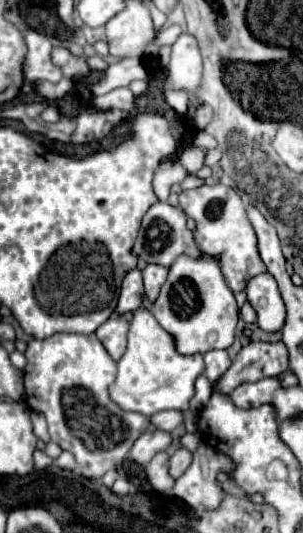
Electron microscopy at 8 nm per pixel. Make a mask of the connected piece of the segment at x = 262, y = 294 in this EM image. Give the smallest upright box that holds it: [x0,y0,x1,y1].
[246,273,286,331]

